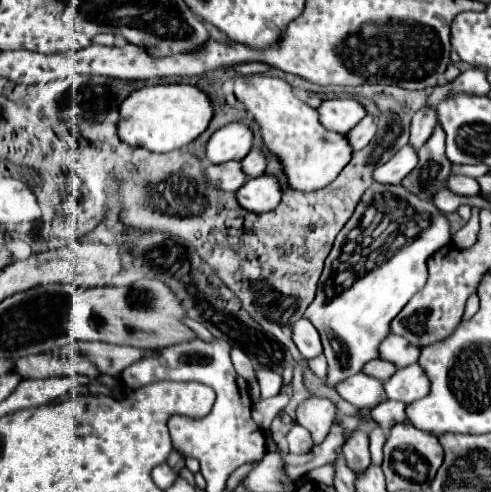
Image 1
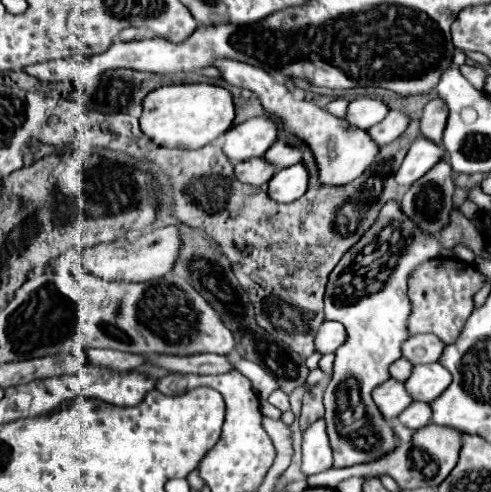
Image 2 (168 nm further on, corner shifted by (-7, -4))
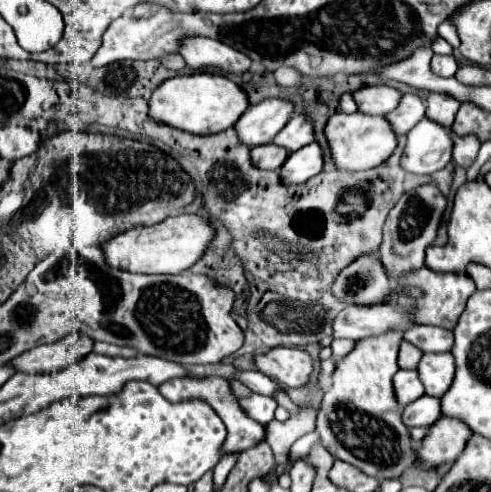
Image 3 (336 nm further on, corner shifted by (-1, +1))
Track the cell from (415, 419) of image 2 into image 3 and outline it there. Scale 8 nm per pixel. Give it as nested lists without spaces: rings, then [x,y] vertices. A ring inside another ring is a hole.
[[[423,395],[417,401],[409,403],[403,411],[403,423],[407,427],[431,427],[439,417],[439,399],[429,395]]]

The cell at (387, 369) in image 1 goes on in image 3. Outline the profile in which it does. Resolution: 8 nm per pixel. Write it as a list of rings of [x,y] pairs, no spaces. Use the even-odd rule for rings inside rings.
[[[403,341],[401,349],[399,349],[399,357],[397,357],[399,369],[415,369],[419,359],[421,359],[421,355],[423,353],[415,345],[409,345],[407,341]]]

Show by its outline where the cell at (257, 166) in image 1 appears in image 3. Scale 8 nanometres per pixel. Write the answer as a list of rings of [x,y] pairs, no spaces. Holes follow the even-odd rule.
[[[293,115],[289,123],[275,135],[273,143],[285,147],[289,153],[309,145],[313,141],[313,125],[305,115]]]

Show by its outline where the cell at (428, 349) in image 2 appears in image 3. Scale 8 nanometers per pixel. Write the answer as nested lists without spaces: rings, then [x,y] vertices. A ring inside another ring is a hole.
[[[411,325],[405,331],[405,341],[417,345],[423,353],[443,353],[453,345],[453,331],[433,325]]]

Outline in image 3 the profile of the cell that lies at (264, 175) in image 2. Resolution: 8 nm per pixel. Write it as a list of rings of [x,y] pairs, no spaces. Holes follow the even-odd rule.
[[[259,145],[251,149],[251,161],[257,165],[257,169],[265,169],[265,171],[275,171],[283,165],[283,161],[287,159],[289,151],[285,151],[283,147],[277,145]]]

